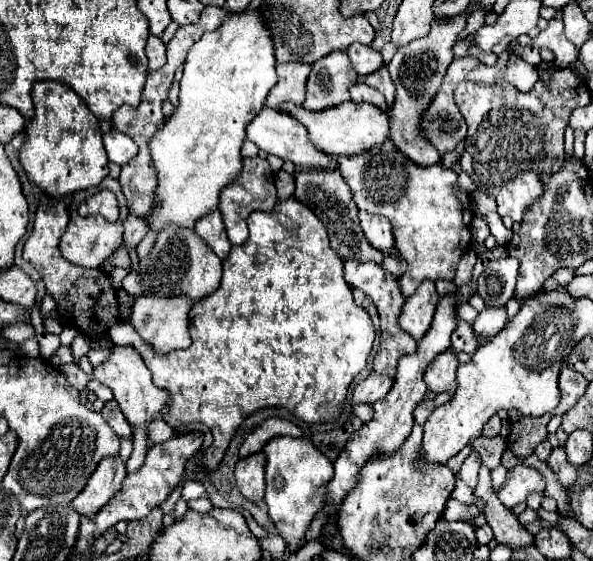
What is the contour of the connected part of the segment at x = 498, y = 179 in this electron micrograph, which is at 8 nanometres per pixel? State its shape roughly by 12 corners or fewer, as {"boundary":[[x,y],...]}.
{"boundary":[[463,81],[461,169],[521,223],[561,169],[573,111],[529,93]]}

